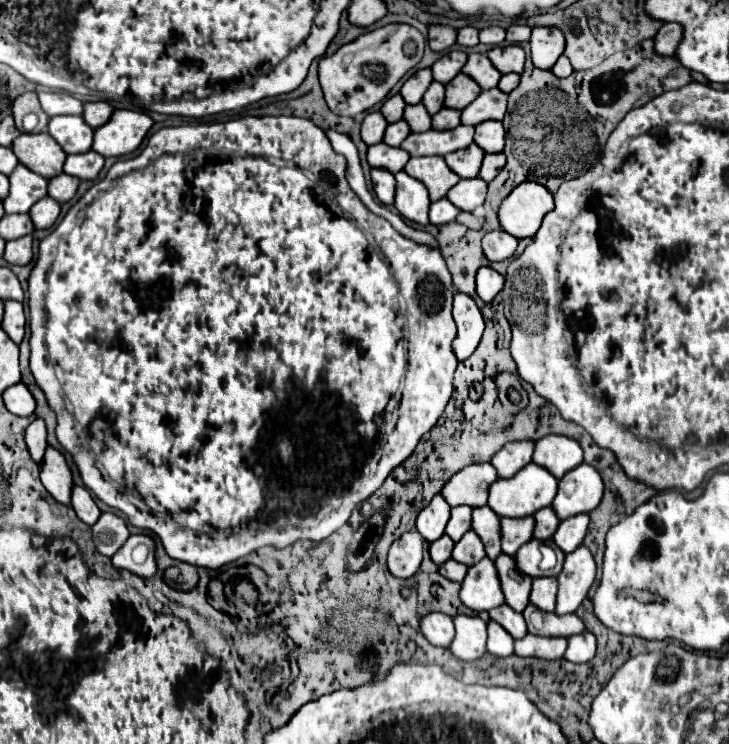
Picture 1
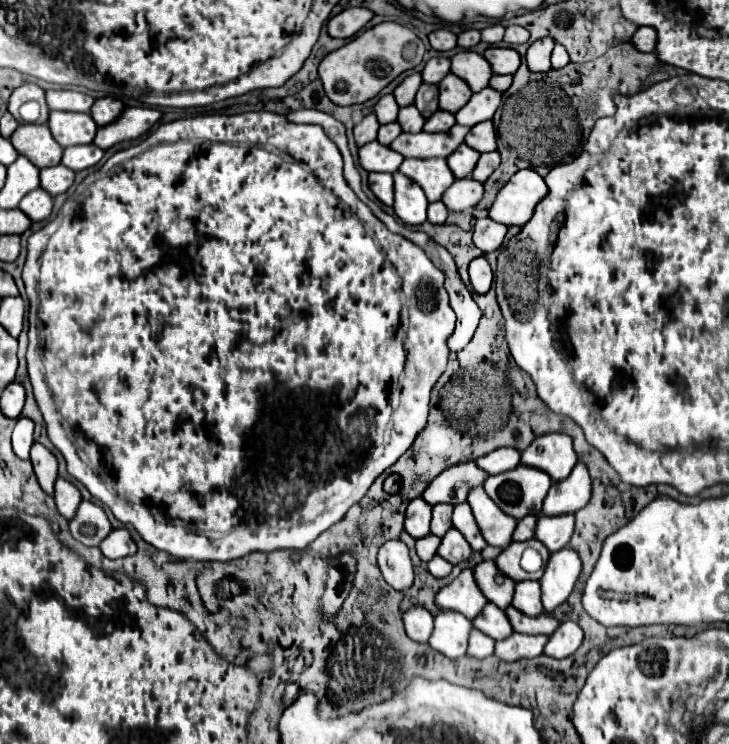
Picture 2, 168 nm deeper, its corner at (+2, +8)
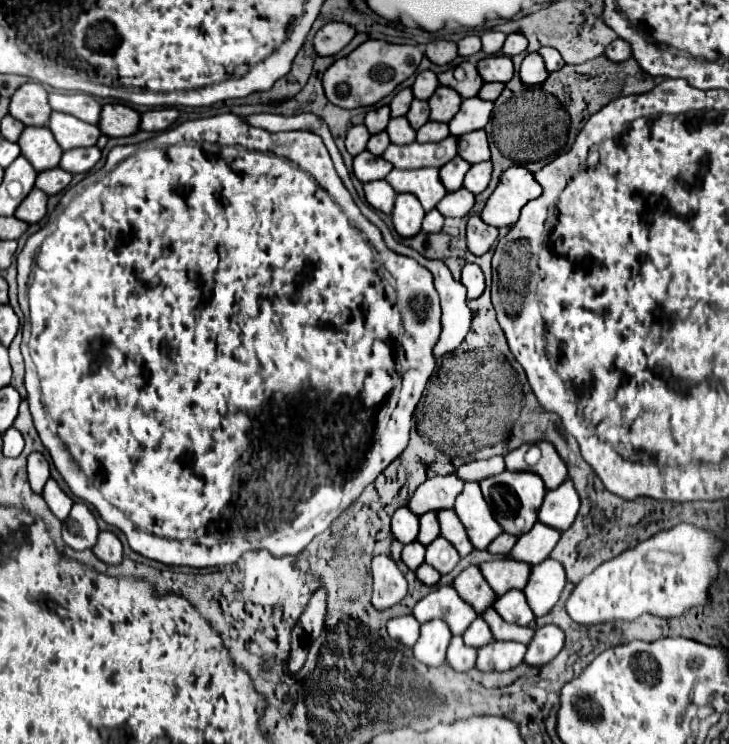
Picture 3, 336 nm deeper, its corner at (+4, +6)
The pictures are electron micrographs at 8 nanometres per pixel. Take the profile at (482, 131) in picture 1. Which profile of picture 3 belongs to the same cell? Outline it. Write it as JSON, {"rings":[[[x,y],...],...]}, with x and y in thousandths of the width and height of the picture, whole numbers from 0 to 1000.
{"rings":[[[665,175],[641,177],[641,180],[630,183],[627,191],[630,191],[627,207],[630,207],[638,218],[654,220],[654,218],[671,215],[671,196],[668,196],[668,180],[665,180]]]}

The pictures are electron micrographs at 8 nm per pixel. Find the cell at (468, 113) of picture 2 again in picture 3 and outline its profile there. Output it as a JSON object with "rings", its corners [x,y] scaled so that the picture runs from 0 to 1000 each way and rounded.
{"rings":[[[654,129],[635,134],[632,148],[616,164],[619,183],[632,183],[632,180],[641,180],[641,177],[665,172],[665,167],[674,159],[674,148],[676,148],[676,137],[660,134]]]}

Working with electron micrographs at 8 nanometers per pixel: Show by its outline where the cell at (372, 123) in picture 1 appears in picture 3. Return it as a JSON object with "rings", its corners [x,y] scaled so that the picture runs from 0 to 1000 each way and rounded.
{"rings":[[[498,167],[481,169],[481,172],[476,175],[476,188],[473,188],[476,204],[479,204],[481,210],[490,210],[492,204],[501,202],[503,188],[506,188],[506,177],[503,177],[503,172],[501,172]]]}

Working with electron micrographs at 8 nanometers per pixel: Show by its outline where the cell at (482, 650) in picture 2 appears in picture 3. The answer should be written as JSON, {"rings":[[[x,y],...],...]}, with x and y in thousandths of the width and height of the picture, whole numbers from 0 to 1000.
{"rings":[[[632,855],[619,858],[616,871],[613,871],[613,890],[621,901],[627,901],[627,903],[646,901],[652,895],[652,882],[654,882],[654,874],[638,868]]]}

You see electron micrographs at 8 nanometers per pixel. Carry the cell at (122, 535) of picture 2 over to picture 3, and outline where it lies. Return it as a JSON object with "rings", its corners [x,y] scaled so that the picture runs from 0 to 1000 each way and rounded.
{"rings":[[[147,712],[136,715],[136,723],[133,723],[133,728],[125,739],[144,758],[163,758],[166,750],[169,750],[169,734],[166,734],[163,723],[155,715],[147,715]]]}

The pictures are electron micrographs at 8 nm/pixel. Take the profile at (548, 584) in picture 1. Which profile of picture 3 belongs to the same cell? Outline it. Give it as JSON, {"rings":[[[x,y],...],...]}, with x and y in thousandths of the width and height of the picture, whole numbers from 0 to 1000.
{"rings":[[[701,793],[701,796],[690,798],[687,804],[682,804],[676,809],[676,817],[693,836],[723,841],[726,836],[734,833],[734,825],[723,815],[720,798],[715,793]]]}

